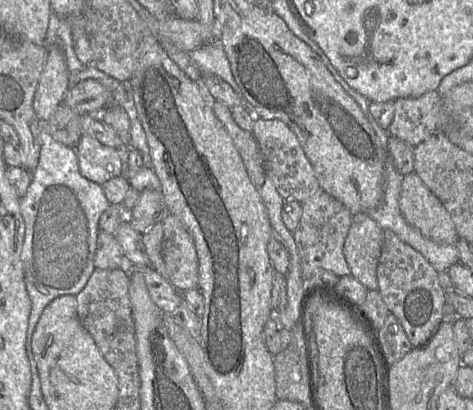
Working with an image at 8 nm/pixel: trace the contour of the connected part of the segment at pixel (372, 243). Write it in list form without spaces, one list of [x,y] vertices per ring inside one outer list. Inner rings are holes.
[[[366,213],[352,215],[343,253],[351,275],[368,290],[378,290],[377,266],[381,254],[383,230]]]

